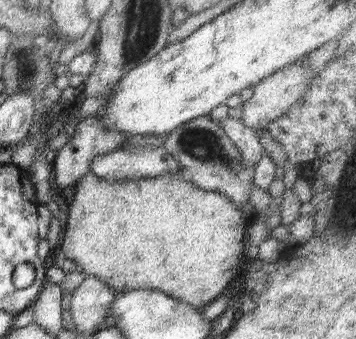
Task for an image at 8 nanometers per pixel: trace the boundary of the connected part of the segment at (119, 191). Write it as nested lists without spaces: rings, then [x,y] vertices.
[[[180,172],[162,174],[162,176],[154,176],[154,178],[140,178],[127,181],[106,180],[96,176],[94,173],[88,173],[82,176],[76,183],[76,193],[68,208],[66,230],[64,230],[64,238],[62,240],[62,252],[66,259],[76,263],[78,269],[84,271],[87,275],[102,279],[116,293],[134,289],[159,290],[176,300],[194,306],[194,308],[203,309],[206,304],[212,303],[214,298],[220,296],[220,292],[226,288],[228,282],[233,278],[234,270],[236,271],[240,267],[240,262],[242,262],[244,255],[244,242],[242,240],[244,240],[246,232],[248,215],[246,210],[240,211],[223,194],[202,190],[194,183],[186,182]]]

